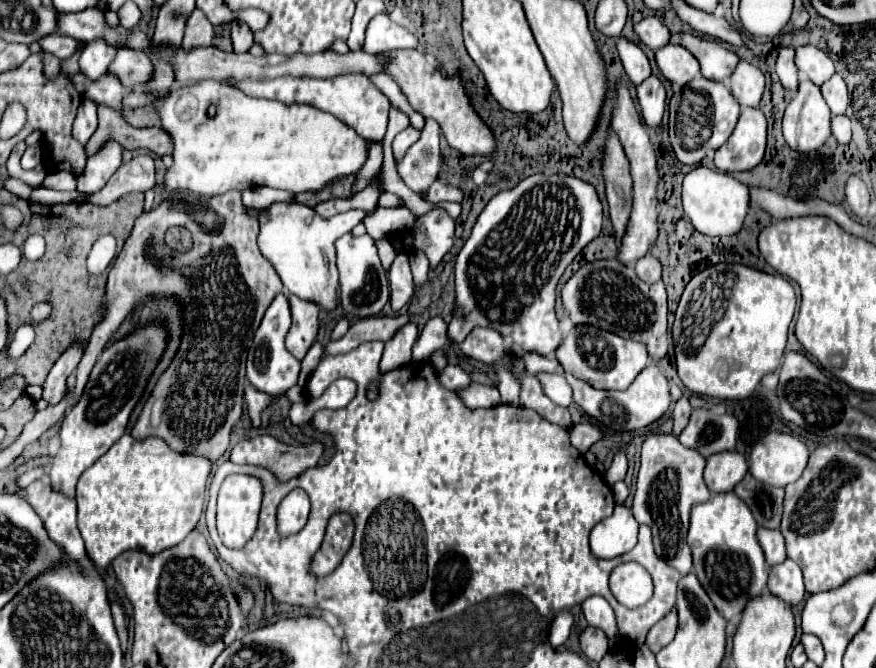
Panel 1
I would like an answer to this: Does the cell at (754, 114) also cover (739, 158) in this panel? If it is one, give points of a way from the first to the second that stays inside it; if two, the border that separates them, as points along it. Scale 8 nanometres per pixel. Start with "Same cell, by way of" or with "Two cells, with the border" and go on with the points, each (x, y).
Same cell, by way of (748, 136)

